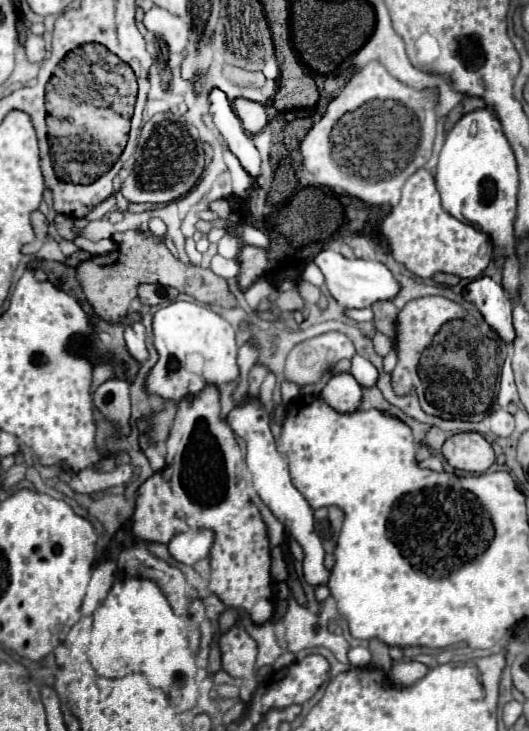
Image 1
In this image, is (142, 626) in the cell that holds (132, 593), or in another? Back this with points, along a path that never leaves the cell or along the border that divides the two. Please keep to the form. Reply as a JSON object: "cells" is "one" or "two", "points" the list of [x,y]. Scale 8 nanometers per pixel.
{"cells":"one","points":[[137,600],[149,616]]}

